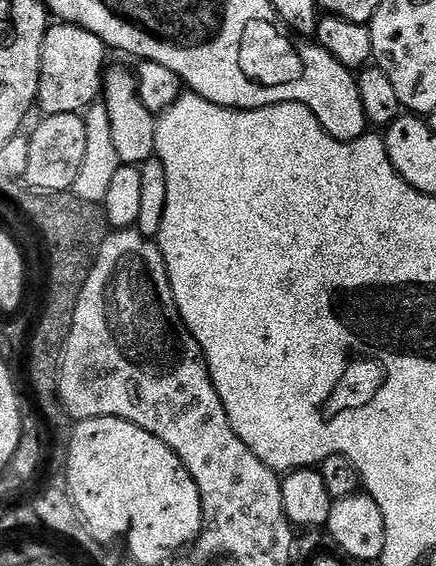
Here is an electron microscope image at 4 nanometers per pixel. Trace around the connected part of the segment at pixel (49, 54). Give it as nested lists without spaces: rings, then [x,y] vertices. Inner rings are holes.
[[[53,22],[42,41],[36,107],[44,110],[45,116],[74,115],[91,107],[102,95],[104,54],[105,45],[94,33],[73,23]]]

